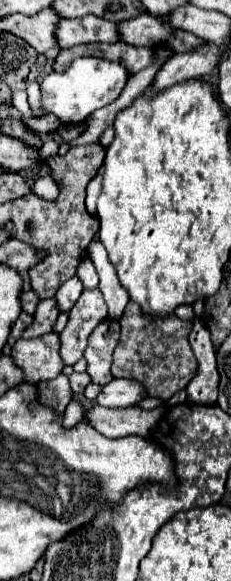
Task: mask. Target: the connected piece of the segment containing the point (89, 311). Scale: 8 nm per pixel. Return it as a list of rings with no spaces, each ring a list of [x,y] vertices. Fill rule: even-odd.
[[[98,288],[84,289],[74,310],[70,310],[68,324],[60,334],[64,364],[76,364],[86,350],[90,332],[108,316],[102,292]]]

